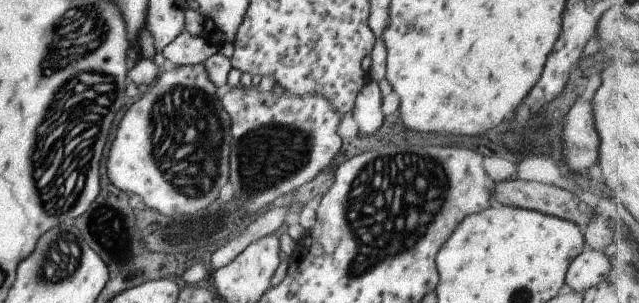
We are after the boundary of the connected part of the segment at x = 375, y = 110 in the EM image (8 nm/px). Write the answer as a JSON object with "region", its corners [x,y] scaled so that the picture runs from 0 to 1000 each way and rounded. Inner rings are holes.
{"region":[[[576,257],[573,277],[560,307],[554,356],[549,363],[549,370],[554,370],[557,403],[560,403],[563,449],[588,442],[603,399],[598,370],[598,327],[592,271]]]}

